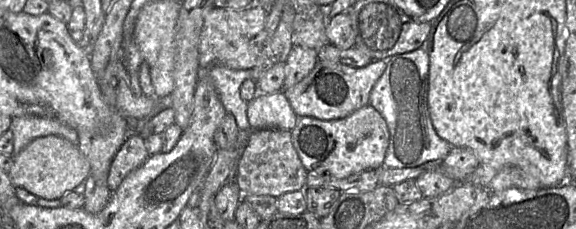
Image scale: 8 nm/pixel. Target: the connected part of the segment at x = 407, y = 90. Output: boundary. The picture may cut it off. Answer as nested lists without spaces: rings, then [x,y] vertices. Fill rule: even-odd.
[[[423,48],[397,54],[386,60],[386,69],[374,84],[369,104],[386,120],[389,146],[383,165],[412,168],[429,161],[443,161],[452,146],[435,131],[428,108],[429,55]]]

